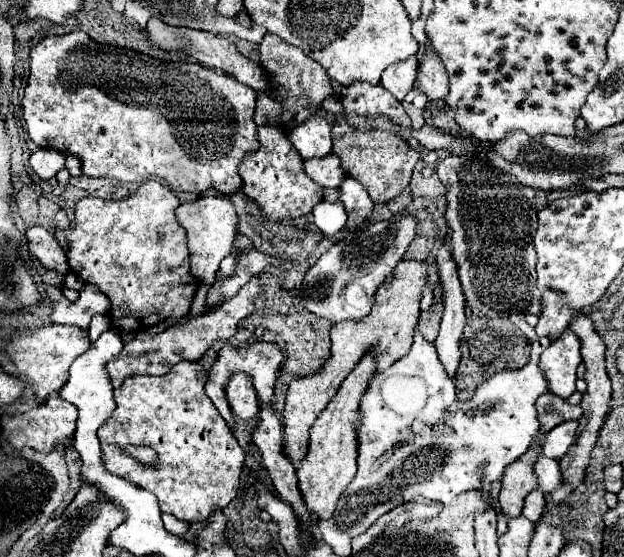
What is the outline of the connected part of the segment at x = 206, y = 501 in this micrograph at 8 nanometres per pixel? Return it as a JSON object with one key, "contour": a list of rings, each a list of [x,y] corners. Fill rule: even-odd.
{"contour":[[[180,362],[170,374],[161,376],[130,376],[114,390],[116,410],[98,430],[104,468],[152,492],[162,512],[170,512],[184,522],[204,522],[210,508],[228,506],[238,492],[244,466],[242,446],[204,394],[206,382],[208,372],[200,362]],[[126,446],[154,448],[154,464],[142,464],[126,454]]]}

